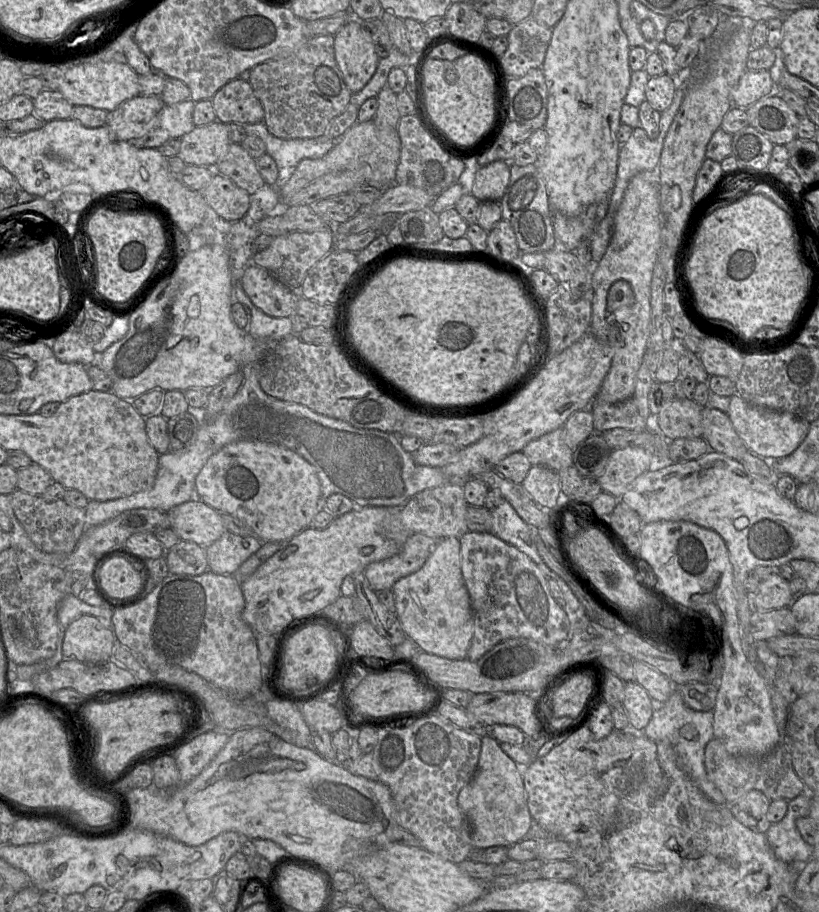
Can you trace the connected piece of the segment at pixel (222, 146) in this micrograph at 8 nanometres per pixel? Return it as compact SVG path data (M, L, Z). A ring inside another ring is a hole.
M216 120L181 137L178 156L186 165L214 168L230 143L229 125Z

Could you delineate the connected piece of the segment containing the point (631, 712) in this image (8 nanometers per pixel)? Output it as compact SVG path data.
M636 681L625 683L622 705L630 726L635 730L643 730L653 714L651 698L647 691Z

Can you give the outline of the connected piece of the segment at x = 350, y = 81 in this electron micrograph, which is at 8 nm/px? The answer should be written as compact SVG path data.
M355 18L334 35L334 56L352 94L360 92L367 85L380 60L364 34L361 22Z

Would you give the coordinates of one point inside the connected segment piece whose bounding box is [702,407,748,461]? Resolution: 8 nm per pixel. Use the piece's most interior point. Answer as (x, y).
(718, 432)

